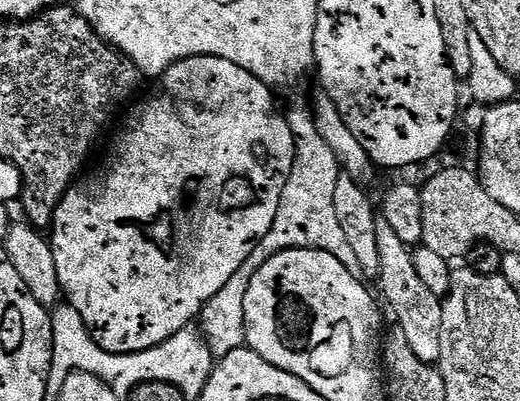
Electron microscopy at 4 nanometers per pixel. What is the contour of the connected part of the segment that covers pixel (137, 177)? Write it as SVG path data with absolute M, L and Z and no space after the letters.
M194 55L188 59L182 59L177 61L170 67L164 75L158 76L157 82L159 83L155 87L155 92L140 105L136 111L128 110L127 124L123 127L123 136L119 139L119 144L116 145L115 151L119 155L111 155L107 159L107 168L103 171L103 180L100 183L82 183L82 181L76 182L69 188L63 195L63 200L55 206L55 215L51 218L51 226L49 228L49 242L51 245L51 252L53 257L57 261L57 277L62 284L67 283L68 289L72 290L74 297L76 298L77 305L85 315L89 317L89 326L93 328L93 335L101 349L108 351L111 354L136 354L138 351L151 350L154 347L161 346L165 340L173 337L178 328L190 327L198 320L200 313L203 311L203 304L205 304L208 298L217 293L221 293L224 282L230 278L232 272L239 270L239 266L245 265L245 261L249 254L249 249L254 248L256 242L260 239L264 239L269 233L271 226L273 225L275 218L279 213L279 206L281 205L281 197L283 196L283 190L287 184L287 178L291 175L291 168L288 160L275 160L271 159L271 155L267 152L267 146L270 143L276 143L277 146L288 146L289 143L289 128L286 118L282 114L275 115L275 99L273 96L272 88L263 83L253 73L249 73L249 69L241 69L241 65L233 65L233 61L228 59L222 59L221 57L213 57L212 55Z

